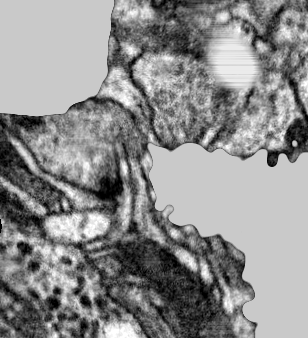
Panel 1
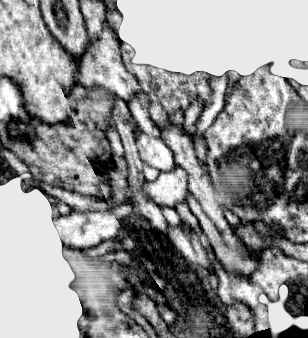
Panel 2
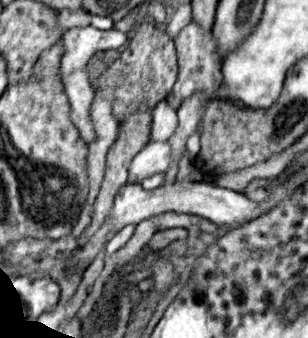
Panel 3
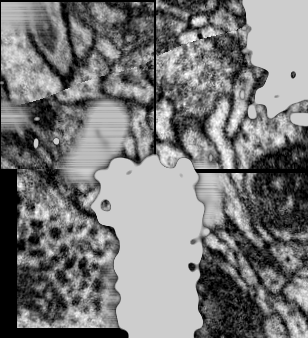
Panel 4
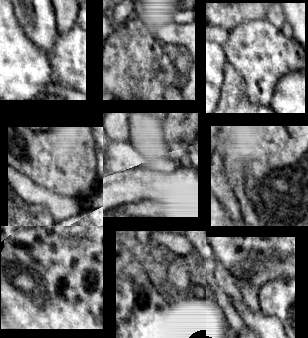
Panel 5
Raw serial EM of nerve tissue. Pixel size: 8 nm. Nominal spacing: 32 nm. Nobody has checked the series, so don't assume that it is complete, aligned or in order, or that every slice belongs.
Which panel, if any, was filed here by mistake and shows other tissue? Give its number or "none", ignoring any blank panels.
none

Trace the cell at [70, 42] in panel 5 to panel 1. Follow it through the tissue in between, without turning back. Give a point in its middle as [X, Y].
[114, 84]

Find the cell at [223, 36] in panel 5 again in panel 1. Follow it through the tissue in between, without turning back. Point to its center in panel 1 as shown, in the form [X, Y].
[242, 10]

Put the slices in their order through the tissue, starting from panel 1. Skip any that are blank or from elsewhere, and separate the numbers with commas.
1, 2, 4, 3, 5

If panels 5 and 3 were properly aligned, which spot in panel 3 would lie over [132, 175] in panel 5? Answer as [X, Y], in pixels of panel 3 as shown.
[183, 188]

